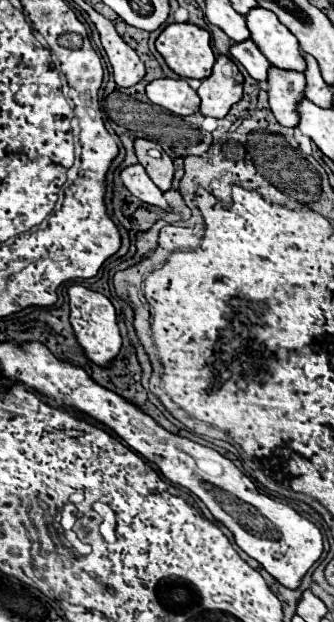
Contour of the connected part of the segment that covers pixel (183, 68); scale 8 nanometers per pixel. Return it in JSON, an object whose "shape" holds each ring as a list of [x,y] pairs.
{"shape":[[[170,23],[156,39],[156,49],[180,77],[204,79],[212,73],[216,61],[210,33],[192,23]]]}

